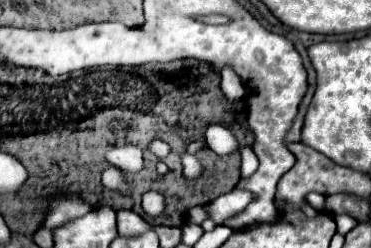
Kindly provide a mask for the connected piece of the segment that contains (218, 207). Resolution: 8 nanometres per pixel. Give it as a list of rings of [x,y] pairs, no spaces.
[[[233,189],[233,191],[217,197],[217,199],[209,205],[211,219],[213,219],[215,223],[223,223],[225,219],[241,213],[253,199],[255,199],[255,193],[245,191],[245,189]]]

